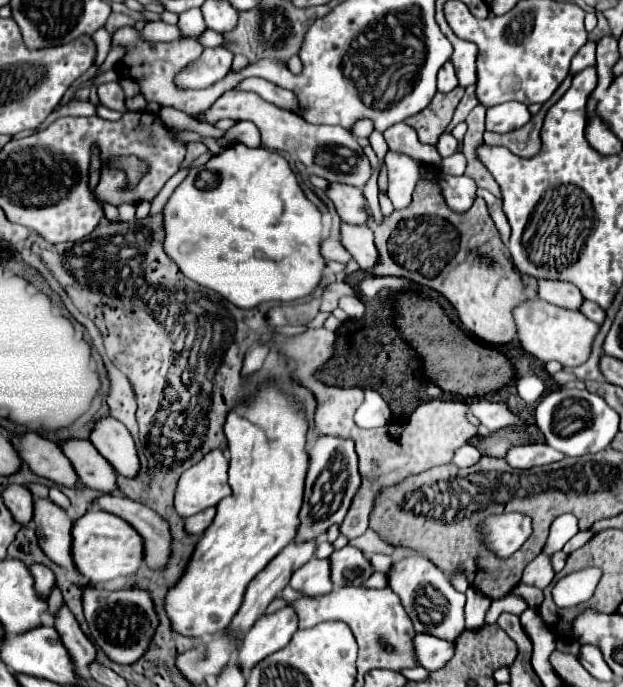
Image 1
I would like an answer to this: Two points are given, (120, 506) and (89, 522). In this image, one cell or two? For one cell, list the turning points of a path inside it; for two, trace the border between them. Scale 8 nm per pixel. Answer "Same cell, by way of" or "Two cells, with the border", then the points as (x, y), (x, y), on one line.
Two cells, with the border (95, 509), (116, 515), (117, 518), (123, 519), (128, 525), (131, 525), (138, 532), (138, 535), (141, 535), (141, 538), (143, 538), (142, 565)

